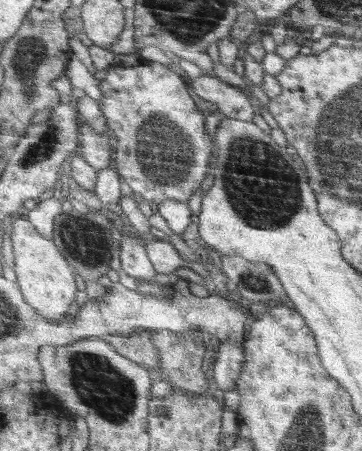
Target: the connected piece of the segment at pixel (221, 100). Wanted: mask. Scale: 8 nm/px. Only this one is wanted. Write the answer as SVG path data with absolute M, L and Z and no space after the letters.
M203 74L201 77L192 78L191 88L198 94L200 100L217 104L219 111L227 117L259 122L254 99L242 93L238 87L221 81L214 74Z

